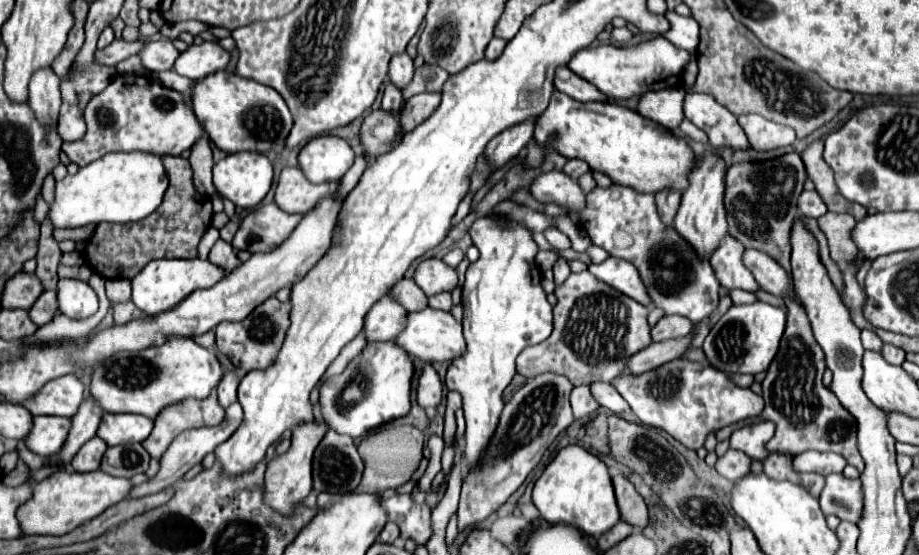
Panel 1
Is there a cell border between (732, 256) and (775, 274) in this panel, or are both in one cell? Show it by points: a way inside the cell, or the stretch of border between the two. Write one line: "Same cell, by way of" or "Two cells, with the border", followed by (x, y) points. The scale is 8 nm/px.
Two cells, with the border (744, 248), (744, 266), (748, 268), (750, 272), (752, 272), (752, 276), (755, 276), (756, 282), (760, 285), (761, 290)

